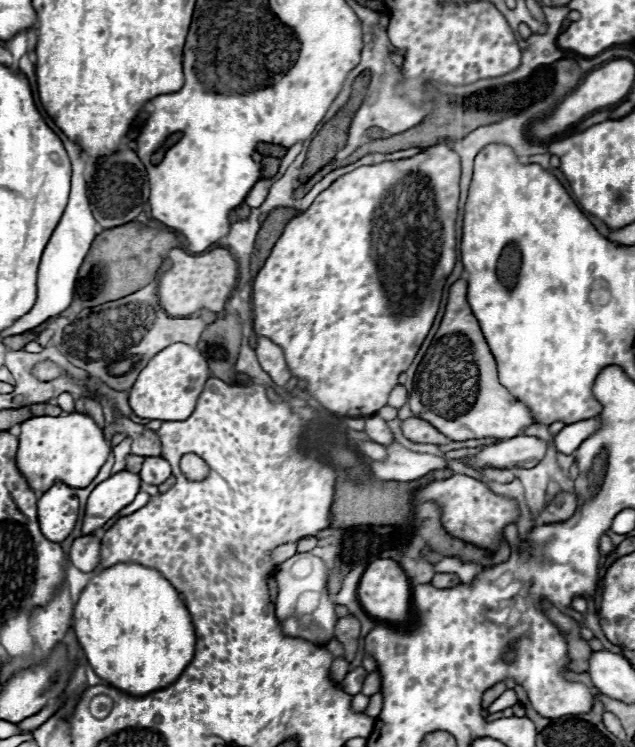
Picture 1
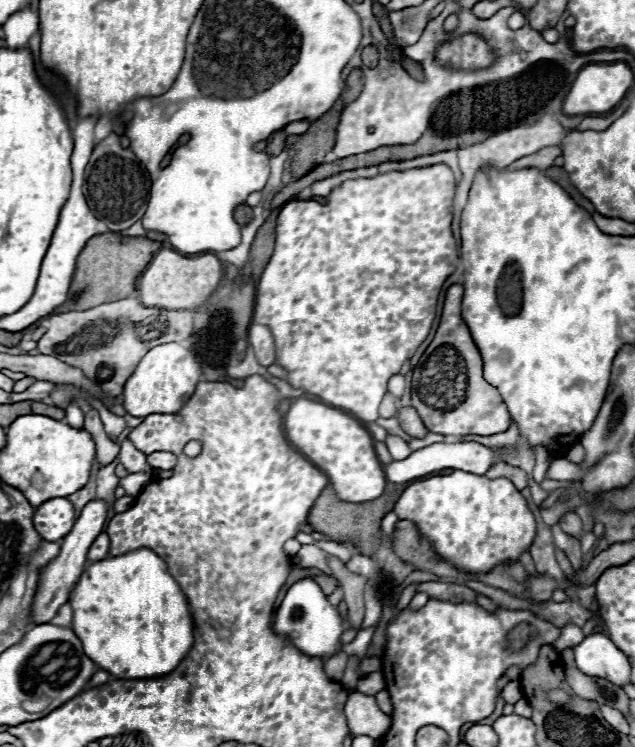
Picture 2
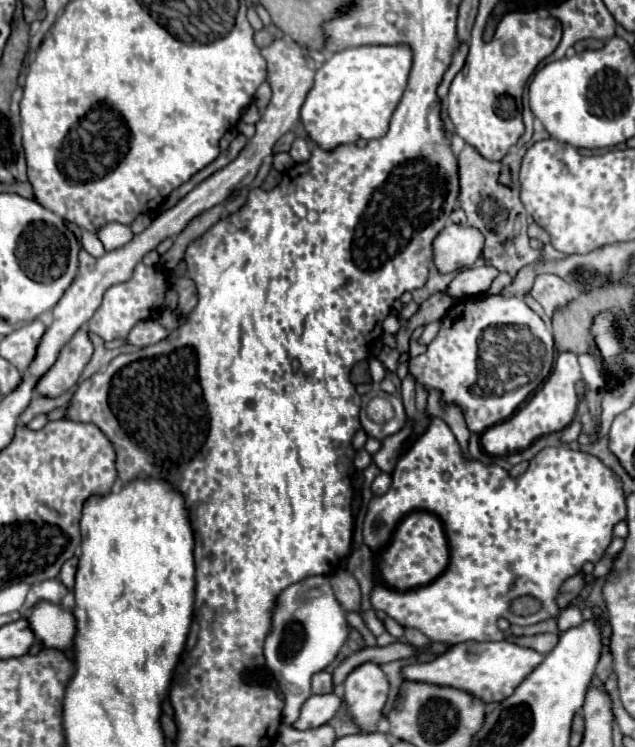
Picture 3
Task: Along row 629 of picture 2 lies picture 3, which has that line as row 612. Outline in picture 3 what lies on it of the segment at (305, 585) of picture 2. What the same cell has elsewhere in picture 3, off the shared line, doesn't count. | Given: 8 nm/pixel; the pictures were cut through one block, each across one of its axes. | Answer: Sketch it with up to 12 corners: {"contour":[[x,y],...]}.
{"contour":[[328,576],[288,586],[264,644],[292,726],[348,638]]}

